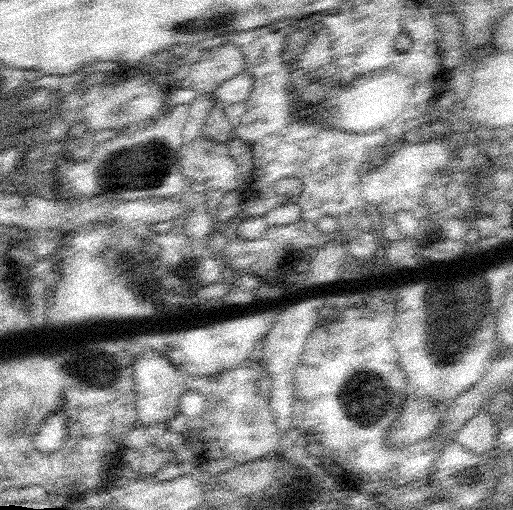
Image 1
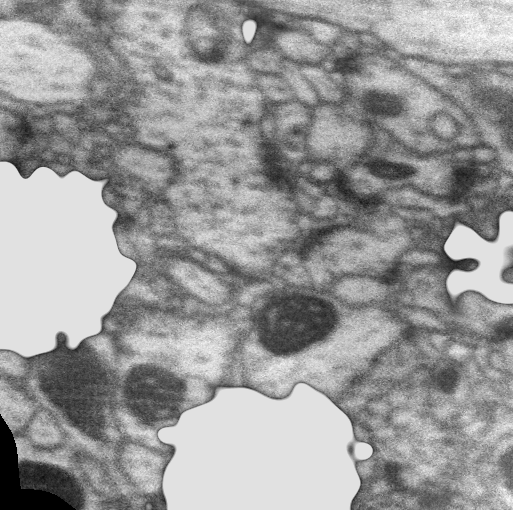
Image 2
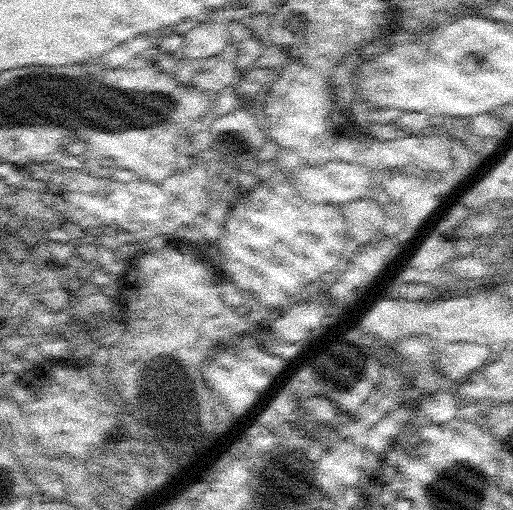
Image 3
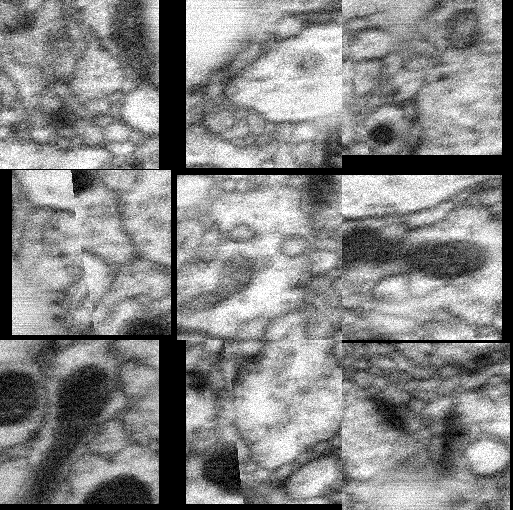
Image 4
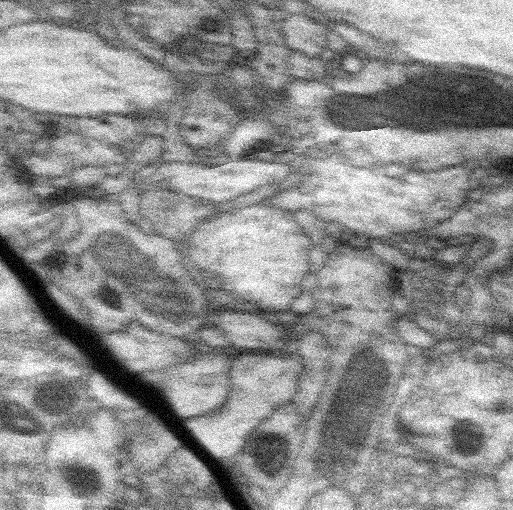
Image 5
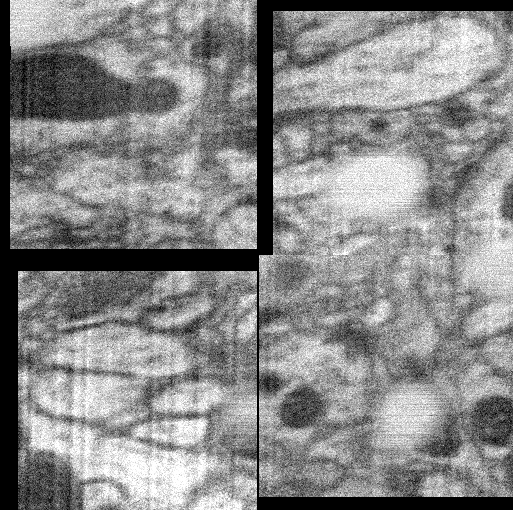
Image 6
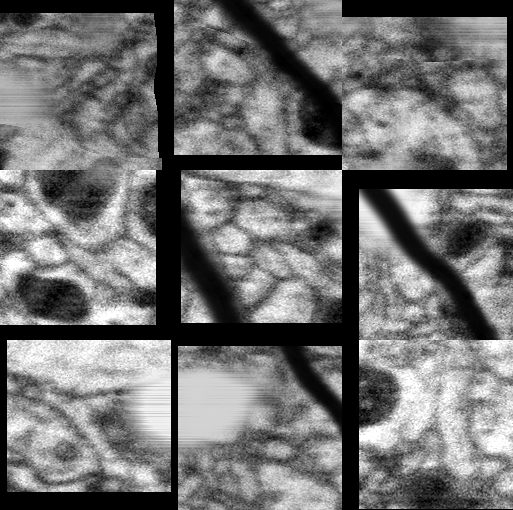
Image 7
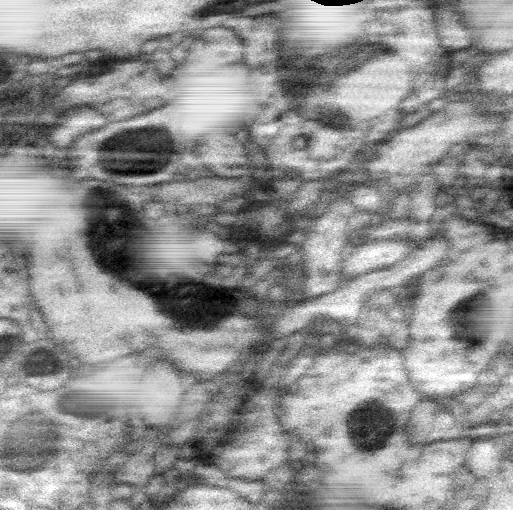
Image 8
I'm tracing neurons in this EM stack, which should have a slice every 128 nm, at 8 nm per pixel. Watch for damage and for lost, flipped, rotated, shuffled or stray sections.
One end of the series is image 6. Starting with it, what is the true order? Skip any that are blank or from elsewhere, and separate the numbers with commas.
6, 5, 3, 4, 2, 7, 1, 8

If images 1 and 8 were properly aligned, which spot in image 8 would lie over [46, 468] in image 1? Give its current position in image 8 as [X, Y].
[49, 488]

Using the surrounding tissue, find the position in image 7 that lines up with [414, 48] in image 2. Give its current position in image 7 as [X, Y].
[45, 378]

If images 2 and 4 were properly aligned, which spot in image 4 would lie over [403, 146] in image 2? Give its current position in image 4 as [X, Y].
[435, 302]

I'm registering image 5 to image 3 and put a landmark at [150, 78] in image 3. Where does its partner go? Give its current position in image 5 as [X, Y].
[352, 80]

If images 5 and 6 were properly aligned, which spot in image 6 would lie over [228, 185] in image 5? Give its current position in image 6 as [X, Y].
[299, 186]

